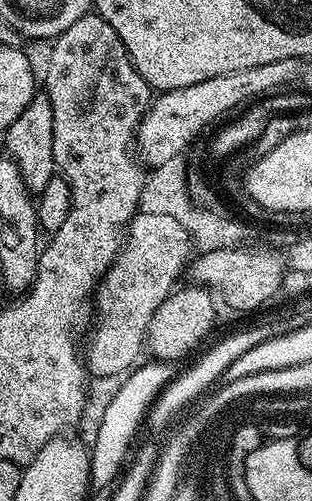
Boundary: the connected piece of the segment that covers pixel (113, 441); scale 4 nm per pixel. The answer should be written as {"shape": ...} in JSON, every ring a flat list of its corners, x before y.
{"shape":[[161,362,154,365,155,368,150,372,144,372,142,367,136,367,134,370,126,373,122,379,123,385,116,387,111,396,111,400,103,412,100,420,100,428,93,437,93,443,90,445,89,454,92,459,98,460,107,456,111,463,119,466,126,465,129,460,127,451,132,451,131,439,135,436,135,431,139,428,139,423,143,420,143,415,148,415,152,404,160,399,161,393,176,379,177,368,174,363]]}

